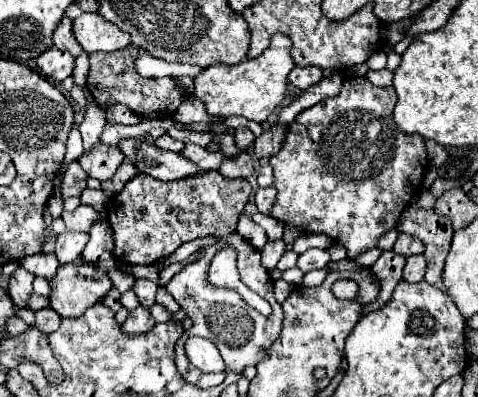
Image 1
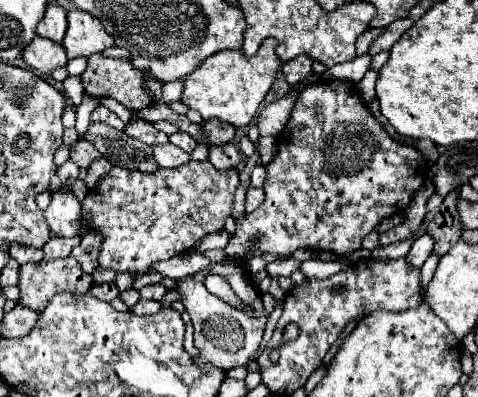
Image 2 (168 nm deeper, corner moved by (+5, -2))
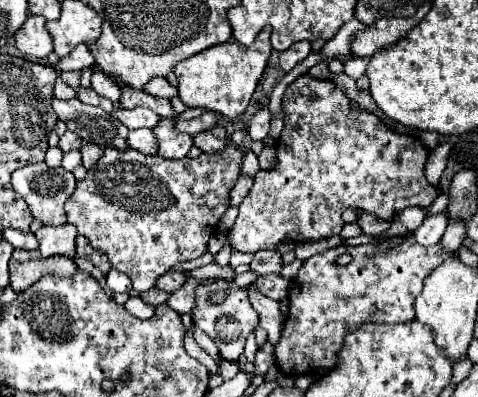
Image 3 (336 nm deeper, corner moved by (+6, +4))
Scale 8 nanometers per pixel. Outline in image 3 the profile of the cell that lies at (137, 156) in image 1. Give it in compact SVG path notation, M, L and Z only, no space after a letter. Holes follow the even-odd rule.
M78 98L72 100L52 100L52 108L62 122L66 122L68 130L76 132L82 140L98 144L102 148L114 148L118 152L130 150L126 138L128 128L112 118L102 108L92 108Z

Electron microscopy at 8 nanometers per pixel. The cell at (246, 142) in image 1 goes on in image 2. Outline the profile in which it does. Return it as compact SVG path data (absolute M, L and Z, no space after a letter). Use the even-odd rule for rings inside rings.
M213 118L213 122L203 122L201 124L201 130L203 130L203 136L205 140L211 144L211 146L217 146L217 144L227 144L233 140L235 136L235 126L229 126L225 122L217 122Z

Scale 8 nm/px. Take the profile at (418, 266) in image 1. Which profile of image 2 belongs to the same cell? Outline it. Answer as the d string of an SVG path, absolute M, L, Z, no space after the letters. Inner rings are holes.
M425 234L425 236L417 238L415 244L411 246L411 250L409 250L409 254L407 254L407 262L409 262L411 266L421 268L423 262L429 258L431 252L433 252L433 238L429 238L429 234Z

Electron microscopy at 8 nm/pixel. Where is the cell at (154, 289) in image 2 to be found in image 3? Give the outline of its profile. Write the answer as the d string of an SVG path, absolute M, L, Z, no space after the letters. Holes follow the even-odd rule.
M166 272L164 276L160 276L160 280L156 280L156 288L162 288L166 292L174 292L184 284L186 276L184 272Z

